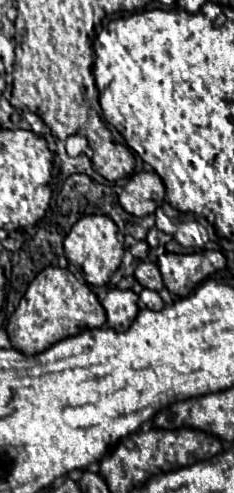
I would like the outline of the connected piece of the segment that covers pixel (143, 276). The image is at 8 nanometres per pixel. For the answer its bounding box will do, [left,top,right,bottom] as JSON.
[135,262,163,290]

